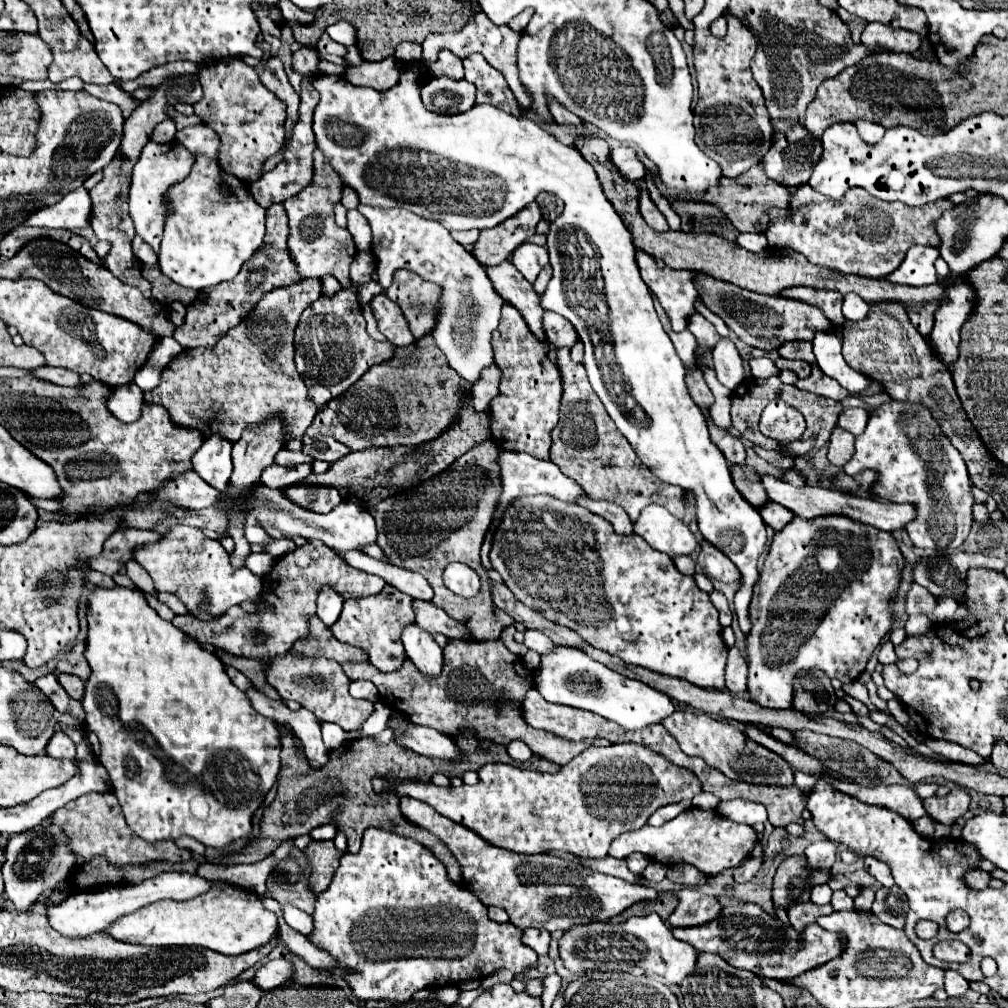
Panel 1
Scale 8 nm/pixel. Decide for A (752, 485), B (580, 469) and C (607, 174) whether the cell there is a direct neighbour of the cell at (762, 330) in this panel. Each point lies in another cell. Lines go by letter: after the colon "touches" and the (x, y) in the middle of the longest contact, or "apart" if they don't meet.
A: apart
B: apart
C: touches (735, 284)

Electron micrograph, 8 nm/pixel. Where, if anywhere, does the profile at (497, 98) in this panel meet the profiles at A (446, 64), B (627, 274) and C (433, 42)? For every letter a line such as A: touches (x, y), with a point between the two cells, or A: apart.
A: touches (463, 68)
B: touches (500, 108)
C: touches (501, 73)

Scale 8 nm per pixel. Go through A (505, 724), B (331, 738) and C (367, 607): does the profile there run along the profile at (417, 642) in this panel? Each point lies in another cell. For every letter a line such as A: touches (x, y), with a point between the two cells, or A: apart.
A: touches (422, 673)
B: apart
C: touches (402, 641)

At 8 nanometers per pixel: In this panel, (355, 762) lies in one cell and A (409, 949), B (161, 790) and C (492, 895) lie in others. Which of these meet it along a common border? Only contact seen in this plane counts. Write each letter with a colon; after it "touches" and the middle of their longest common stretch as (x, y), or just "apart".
A: touches (410, 838)
B: touches (280, 752)
C: touches (433, 835)

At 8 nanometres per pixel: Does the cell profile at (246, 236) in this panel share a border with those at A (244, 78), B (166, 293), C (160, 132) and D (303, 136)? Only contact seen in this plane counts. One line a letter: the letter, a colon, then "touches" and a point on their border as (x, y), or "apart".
A: touches (218, 149)
B: touches (173, 280)
C: touches (175, 125)
D: touches (254, 197)

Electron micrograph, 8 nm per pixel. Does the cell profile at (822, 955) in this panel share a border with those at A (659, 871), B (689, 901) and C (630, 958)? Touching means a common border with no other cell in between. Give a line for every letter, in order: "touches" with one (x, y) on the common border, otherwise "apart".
A: apart
B: touches (699, 924)
C: touches (683, 940)

